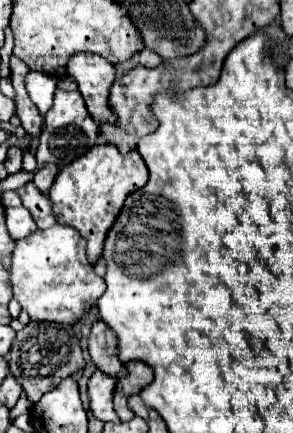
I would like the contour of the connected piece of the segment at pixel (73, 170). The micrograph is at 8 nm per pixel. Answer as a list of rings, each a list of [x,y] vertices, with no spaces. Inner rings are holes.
[[[112,144],[92,146],[92,150],[76,158],[76,162],[60,168],[48,192],[54,216],[60,224],[76,228],[80,236],[88,242],[86,252],[90,264],[94,264],[100,258],[106,232],[112,226],[118,212],[122,210],[126,196],[132,194],[136,188],[142,188],[146,180],[148,180],[148,168],[138,150],[132,150],[126,156],[122,156]]]

